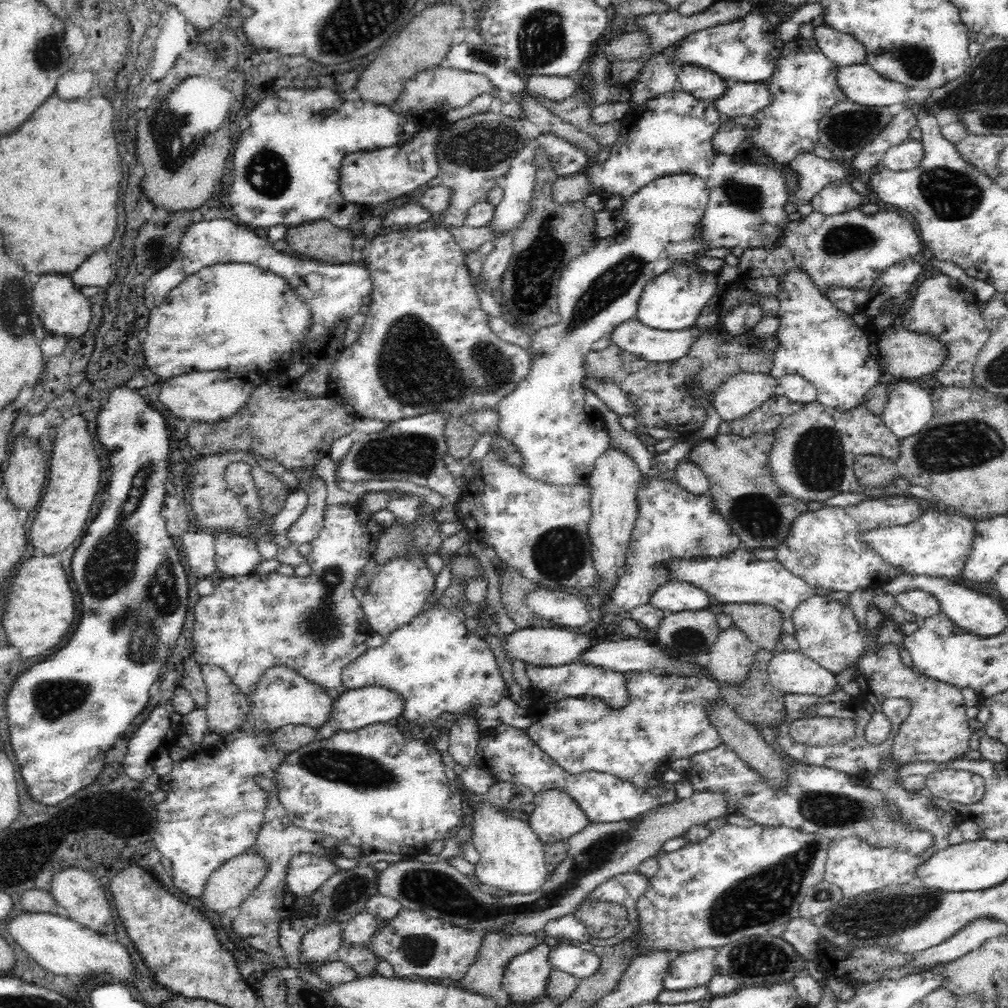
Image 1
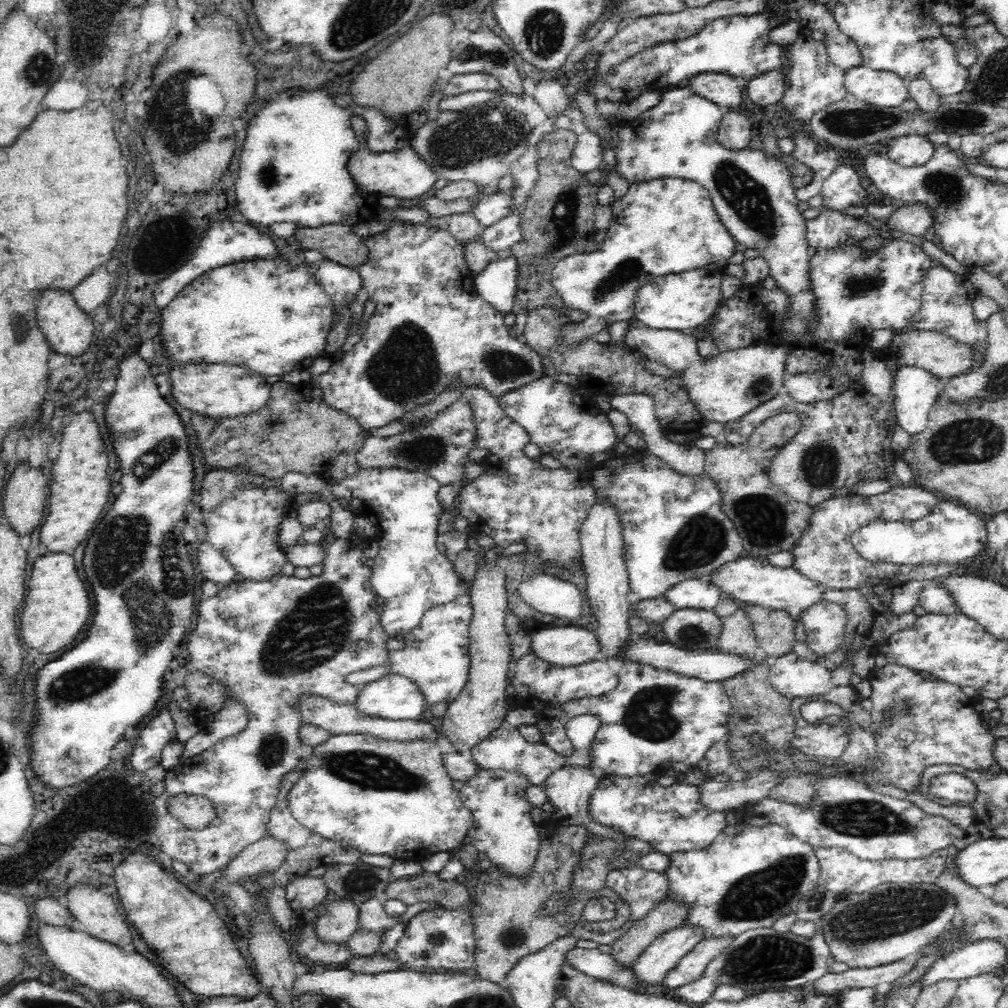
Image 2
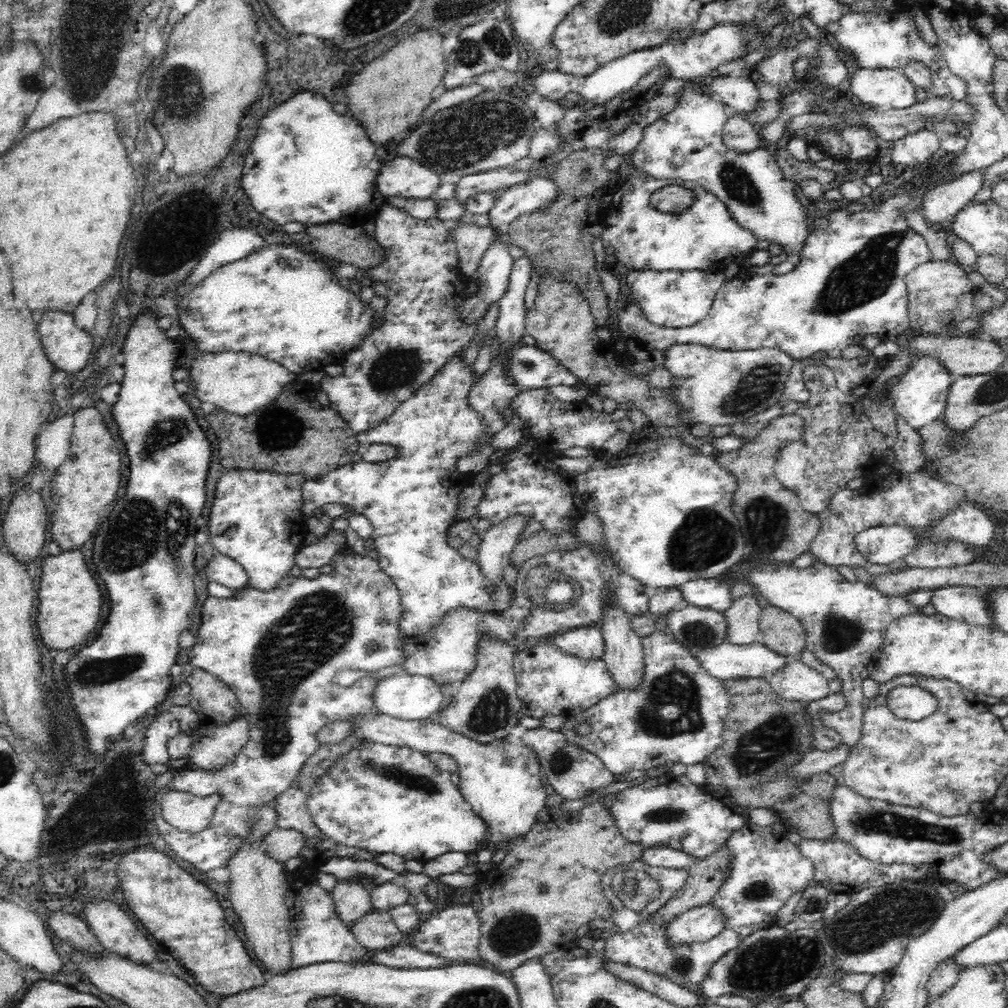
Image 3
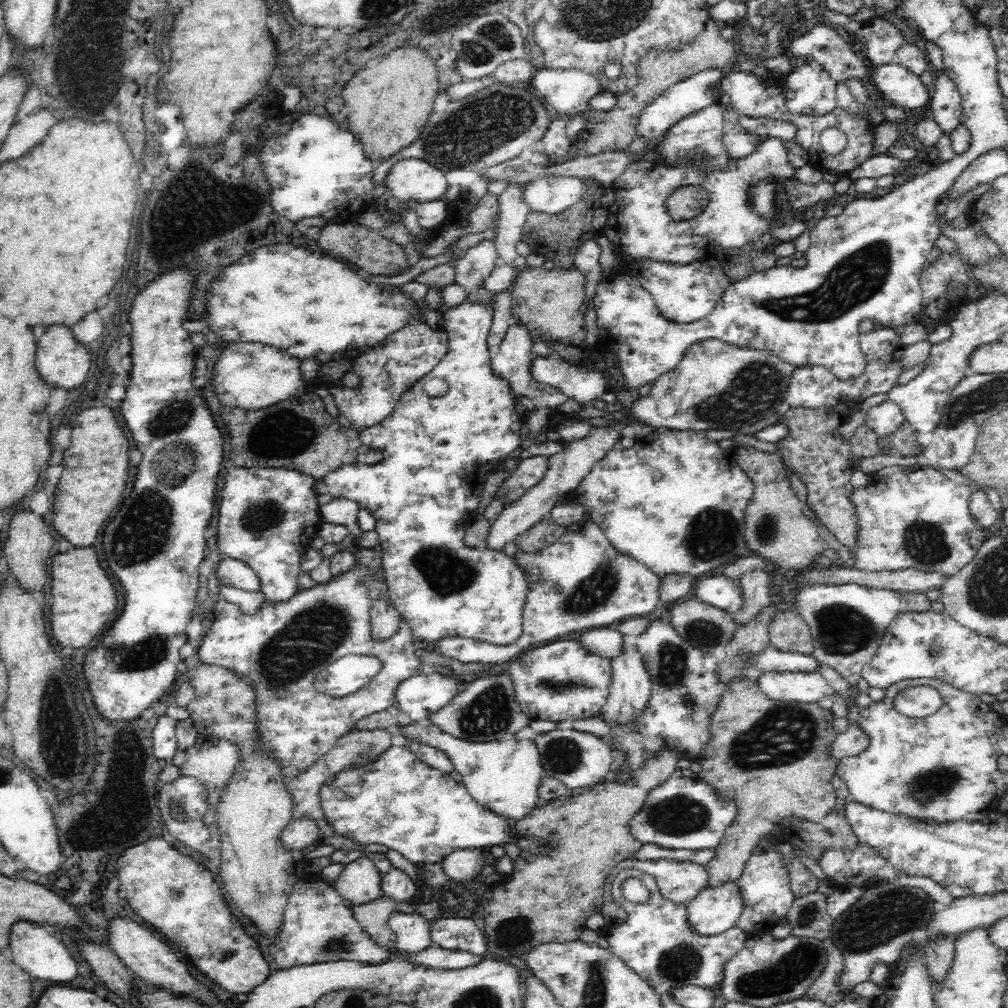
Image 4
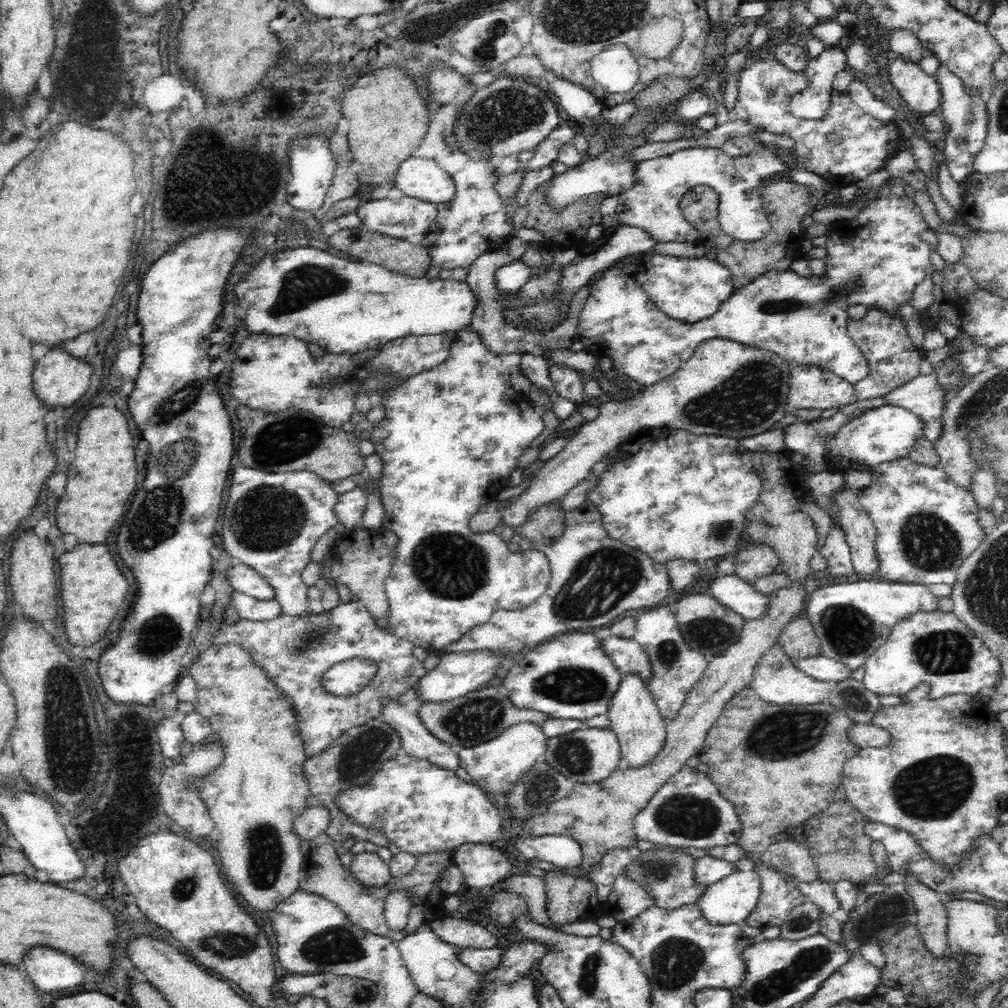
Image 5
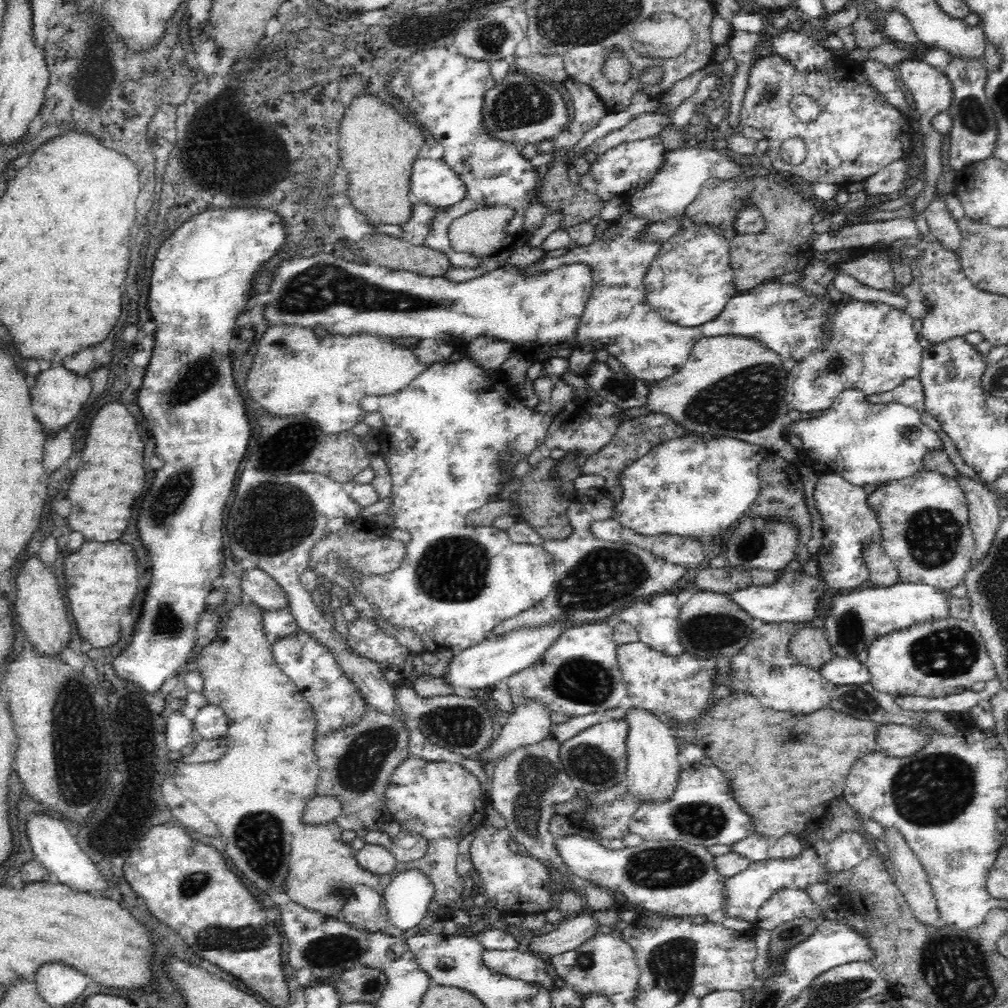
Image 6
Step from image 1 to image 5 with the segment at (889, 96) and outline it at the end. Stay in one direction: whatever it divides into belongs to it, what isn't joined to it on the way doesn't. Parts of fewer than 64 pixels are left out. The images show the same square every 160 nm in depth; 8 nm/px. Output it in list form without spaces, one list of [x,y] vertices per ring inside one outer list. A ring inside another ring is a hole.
[[[903,58],[892,60],[888,73],[898,90],[896,97],[906,101],[910,110],[928,115],[940,109],[942,91],[934,74],[926,74],[919,64]]]

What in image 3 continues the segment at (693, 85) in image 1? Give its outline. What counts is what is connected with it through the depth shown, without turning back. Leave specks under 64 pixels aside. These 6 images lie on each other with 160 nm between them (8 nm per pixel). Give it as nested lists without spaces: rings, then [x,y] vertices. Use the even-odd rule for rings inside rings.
[[[718,75],[708,82],[712,96],[717,97],[724,106],[736,110],[737,114],[755,112],[763,102],[753,76],[747,78]]]

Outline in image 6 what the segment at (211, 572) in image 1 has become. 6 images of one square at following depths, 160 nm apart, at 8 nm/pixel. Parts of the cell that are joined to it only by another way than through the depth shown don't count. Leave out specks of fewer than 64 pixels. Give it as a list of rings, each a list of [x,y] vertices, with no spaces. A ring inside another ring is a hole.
[[[257,567],[247,571],[240,586],[241,599],[252,599],[265,612],[288,611],[290,609],[286,591],[267,572]]]

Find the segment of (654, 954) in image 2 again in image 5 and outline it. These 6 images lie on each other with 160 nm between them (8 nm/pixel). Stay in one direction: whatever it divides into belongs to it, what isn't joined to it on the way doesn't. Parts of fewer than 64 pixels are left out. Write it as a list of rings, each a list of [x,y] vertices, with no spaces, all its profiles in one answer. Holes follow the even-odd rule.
[[[738,868],[731,876],[708,885],[698,905],[712,923],[741,925],[756,908],[760,894],[761,873],[754,868]]]

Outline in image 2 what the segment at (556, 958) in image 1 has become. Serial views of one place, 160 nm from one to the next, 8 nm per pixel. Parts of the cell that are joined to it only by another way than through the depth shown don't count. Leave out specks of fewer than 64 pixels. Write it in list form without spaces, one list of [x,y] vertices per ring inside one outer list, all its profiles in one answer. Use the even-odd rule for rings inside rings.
[[[572,948],[566,954],[565,960],[588,976],[608,981],[616,986],[621,986],[634,992],[657,992],[656,988],[652,988],[652,984],[646,985],[646,983],[640,981],[640,976],[636,975],[633,965],[620,964],[610,953],[603,954],[597,948]]]

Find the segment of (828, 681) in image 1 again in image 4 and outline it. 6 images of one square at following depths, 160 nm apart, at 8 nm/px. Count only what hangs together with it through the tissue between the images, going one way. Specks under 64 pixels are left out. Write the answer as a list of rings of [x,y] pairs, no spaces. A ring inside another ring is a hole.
[[[762,671],[754,676],[762,694],[785,703],[817,703],[835,690],[822,673]]]

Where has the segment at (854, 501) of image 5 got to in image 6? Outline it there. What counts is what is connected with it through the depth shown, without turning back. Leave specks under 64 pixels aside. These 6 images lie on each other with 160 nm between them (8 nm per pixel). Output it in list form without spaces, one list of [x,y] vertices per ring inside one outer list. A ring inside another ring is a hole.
[[[872,543],[864,548],[864,563],[870,573],[871,586],[890,588],[900,583],[900,571],[881,544]]]

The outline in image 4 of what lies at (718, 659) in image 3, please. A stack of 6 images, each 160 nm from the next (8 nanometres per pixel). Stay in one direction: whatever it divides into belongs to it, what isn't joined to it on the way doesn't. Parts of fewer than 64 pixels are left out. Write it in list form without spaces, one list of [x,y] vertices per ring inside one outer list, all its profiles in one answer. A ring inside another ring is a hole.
[[[766,648],[760,656],[756,656],[752,666],[756,675],[762,671],[780,671],[795,673],[820,673],[820,661],[812,654],[800,654],[799,652],[780,652],[774,648]]]

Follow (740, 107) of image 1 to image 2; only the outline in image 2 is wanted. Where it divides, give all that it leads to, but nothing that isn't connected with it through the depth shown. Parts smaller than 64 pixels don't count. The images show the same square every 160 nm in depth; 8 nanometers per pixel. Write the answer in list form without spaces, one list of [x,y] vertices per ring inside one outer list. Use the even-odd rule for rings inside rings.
[[[779,68],[761,72],[745,82],[744,91],[751,103],[766,108],[777,105],[782,100],[787,88],[786,75]]]

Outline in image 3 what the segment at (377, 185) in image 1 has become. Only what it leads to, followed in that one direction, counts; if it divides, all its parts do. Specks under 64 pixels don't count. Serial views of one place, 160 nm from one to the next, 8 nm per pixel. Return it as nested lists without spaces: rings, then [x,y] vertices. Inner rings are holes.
[[[393,156],[388,166],[382,168],[376,186],[387,199],[430,198],[441,183],[435,170],[408,157]]]

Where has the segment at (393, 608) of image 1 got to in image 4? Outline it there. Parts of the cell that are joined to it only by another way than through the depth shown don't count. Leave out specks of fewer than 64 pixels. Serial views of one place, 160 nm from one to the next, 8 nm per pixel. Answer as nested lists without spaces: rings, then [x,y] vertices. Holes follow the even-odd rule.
[[[468,300],[457,308],[444,315],[444,330],[448,334],[448,350],[444,358],[430,371],[427,372],[411,388],[408,388],[392,411],[392,414],[381,420],[378,424],[360,430],[360,439],[363,444],[372,449],[378,449],[383,453],[378,464],[372,466],[363,461],[358,465],[348,465],[330,472],[326,478],[316,482],[316,491],[319,494],[330,493],[334,497],[346,497],[360,503],[360,508],[366,507],[376,517],[376,531],[379,534],[379,544],[382,547],[382,564],[384,565],[383,578],[387,584],[387,594],[394,606],[400,611],[401,619],[411,630],[413,640],[417,645],[426,645],[428,642],[438,642],[448,637],[464,637],[482,640],[491,645],[507,645],[514,642],[522,634],[524,606],[528,600],[528,594],[532,590],[531,580],[534,575],[520,565],[503,549],[492,549],[486,544],[468,546],[464,542],[467,524],[478,513],[478,500],[480,500],[480,487],[488,474],[494,474],[508,458],[510,454],[524,444],[524,440],[530,438],[528,429],[528,412],[520,412],[516,408],[516,397],[513,397],[513,387],[510,380],[502,375],[496,375],[492,368],[492,352],[488,348],[488,335],[493,324],[492,308],[481,304],[470,304]]]

